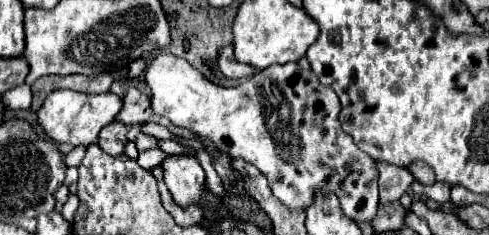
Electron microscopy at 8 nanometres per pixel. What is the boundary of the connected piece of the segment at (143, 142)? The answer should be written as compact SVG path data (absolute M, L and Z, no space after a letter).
M138 134L136 140L134 140L138 152L144 152L144 150L148 150L148 148L156 148L156 146L158 146L156 142L158 142L158 140L156 140L154 136L146 136L146 134Z

